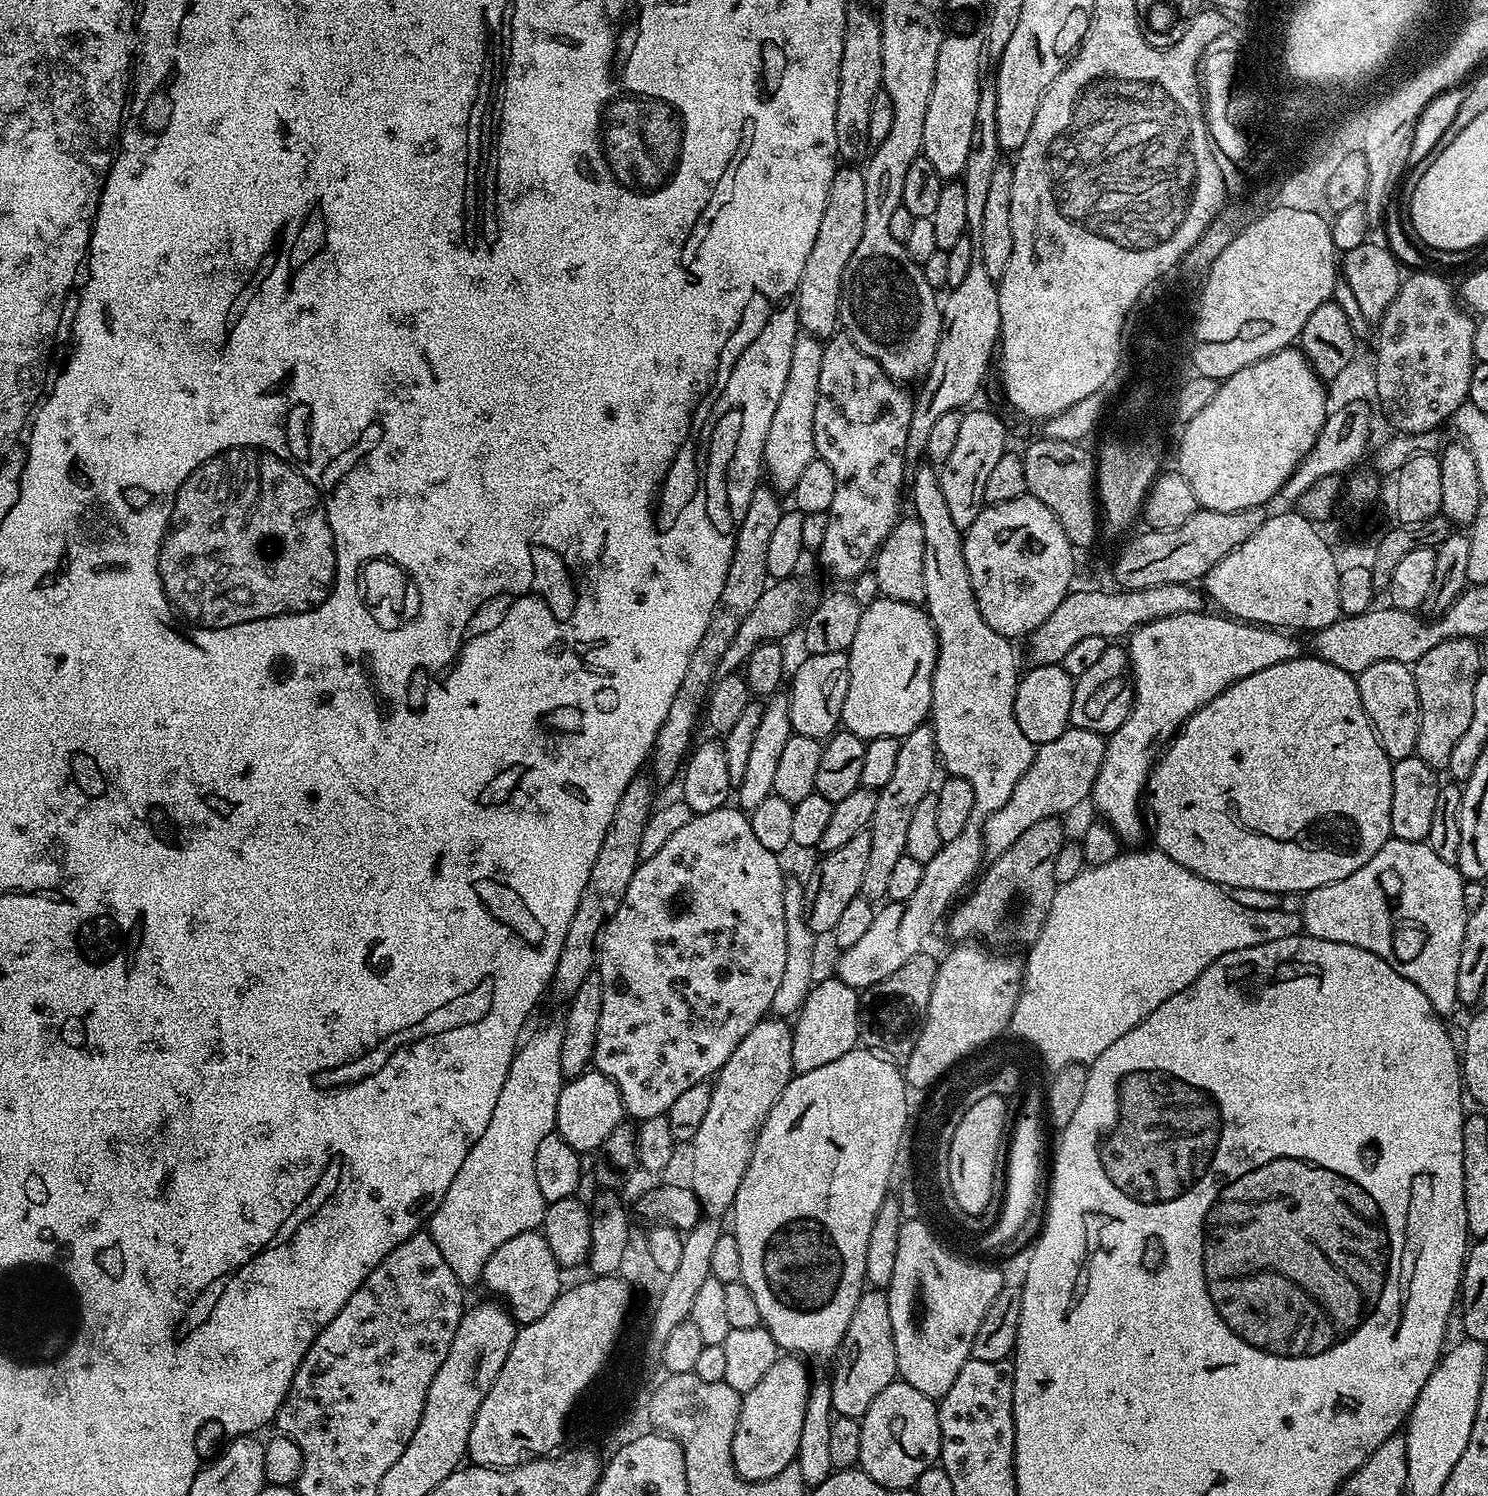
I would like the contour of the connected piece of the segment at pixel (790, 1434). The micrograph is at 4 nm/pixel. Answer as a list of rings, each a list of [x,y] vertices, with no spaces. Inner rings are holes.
[[[792,1354],[776,1359],[766,1370],[762,1382],[754,1390],[743,1393],[740,1417],[732,1439],[734,1470],[743,1480],[765,1480],[782,1474],[786,1466],[794,1463],[798,1438],[802,1438],[802,1418],[806,1418],[810,1379],[804,1369],[805,1361]]]

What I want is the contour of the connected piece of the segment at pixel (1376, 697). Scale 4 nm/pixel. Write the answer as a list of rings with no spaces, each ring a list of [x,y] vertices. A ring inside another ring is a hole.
[[[1374,662],[1374,666],[1359,673],[1358,683],[1364,712],[1389,760],[1395,762],[1413,755],[1420,725],[1420,703],[1413,669],[1402,662]]]

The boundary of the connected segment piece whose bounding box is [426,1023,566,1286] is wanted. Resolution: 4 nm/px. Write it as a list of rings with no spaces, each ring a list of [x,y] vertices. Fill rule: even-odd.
[[[559,1023],[548,1024],[517,1047],[486,1131],[470,1146],[462,1170],[454,1174],[446,1198],[426,1225],[461,1285],[476,1283],[496,1251],[509,1240],[543,1225],[546,1201],[538,1190],[538,1178],[534,1178],[534,1153],[538,1142],[556,1131],[558,1094],[566,1083],[562,1074],[563,1033]],[[459,1240],[476,1240],[476,1244],[456,1244]]]

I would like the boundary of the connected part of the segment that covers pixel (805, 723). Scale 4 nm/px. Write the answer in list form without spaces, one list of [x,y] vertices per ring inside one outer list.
[[[808,654],[803,658],[805,660],[797,666],[796,673],[793,676],[791,673],[792,692],[787,693],[792,731],[797,736],[823,742],[841,727],[842,702],[846,702],[848,689],[848,654]]]

